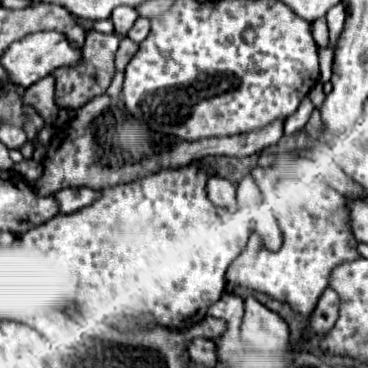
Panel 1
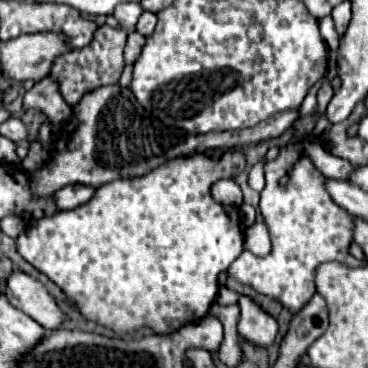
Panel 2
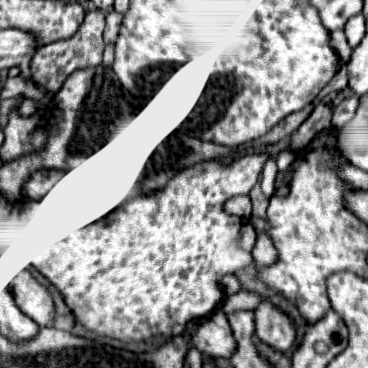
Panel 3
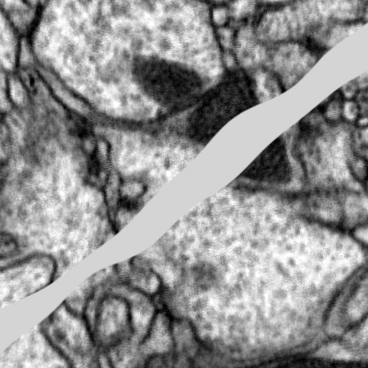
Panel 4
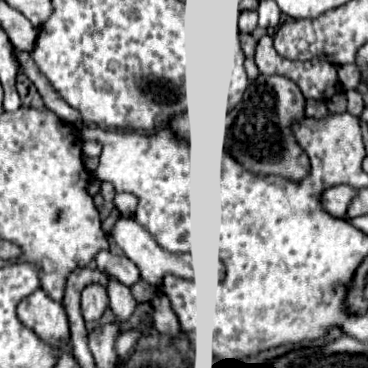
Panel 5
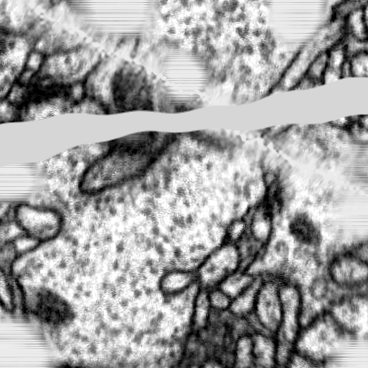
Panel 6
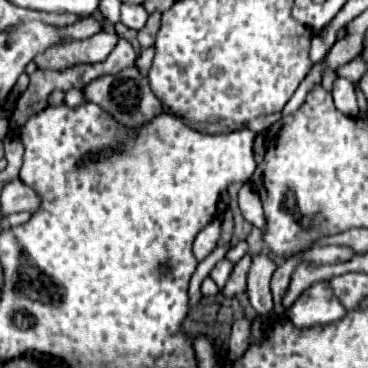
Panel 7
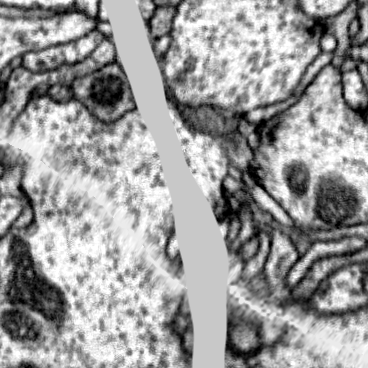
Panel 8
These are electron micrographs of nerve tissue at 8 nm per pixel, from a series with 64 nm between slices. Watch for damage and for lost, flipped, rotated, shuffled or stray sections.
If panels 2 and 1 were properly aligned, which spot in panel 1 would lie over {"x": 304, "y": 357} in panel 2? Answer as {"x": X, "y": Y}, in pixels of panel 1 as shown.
{"x": 311, "y": 352}

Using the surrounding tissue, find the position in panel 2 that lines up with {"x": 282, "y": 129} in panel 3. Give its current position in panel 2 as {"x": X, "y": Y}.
{"x": 273, "y": 122}

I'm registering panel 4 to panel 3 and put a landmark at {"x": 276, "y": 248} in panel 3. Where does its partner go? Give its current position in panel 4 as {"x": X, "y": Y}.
{"x": 97, "y": 232}

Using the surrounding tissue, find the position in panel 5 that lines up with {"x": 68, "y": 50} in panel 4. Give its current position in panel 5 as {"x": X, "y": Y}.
{"x": 65, "y": 63}

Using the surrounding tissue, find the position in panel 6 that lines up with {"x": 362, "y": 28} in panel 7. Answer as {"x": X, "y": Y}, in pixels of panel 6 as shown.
{"x": 351, "y": 6}

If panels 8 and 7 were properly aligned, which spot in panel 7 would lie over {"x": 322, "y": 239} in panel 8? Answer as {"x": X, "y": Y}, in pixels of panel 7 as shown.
{"x": 302, "y": 249}

